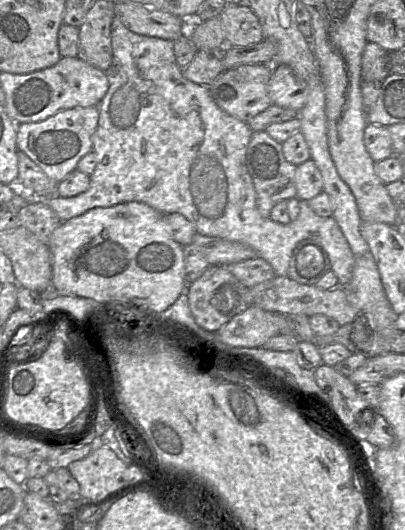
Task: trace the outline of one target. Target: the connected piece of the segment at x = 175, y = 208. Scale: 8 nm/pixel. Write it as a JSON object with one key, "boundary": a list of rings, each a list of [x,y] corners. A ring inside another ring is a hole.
{"boundary":[[[116,16],[111,24],[111,41],[113,59],[110,67],[105,71],[109,82],[109,88],[106,95],[98,104],[98,127],[92,135],[92,151],[96,156],[96,167],[90,175],[89,187],[86,191],[74,197],[60,197],[55,195],[49,198],[43,198],[46,204],[58,215],[61,222],[82,215],[88,210],[96,207],[111,207],[120,203],[139,201],[151,206],[161,213],[179,213],[183,215],[194,225],[198,234],[240,242],[253,248],[257,253],[257,257],[263,258],[272,266],[276,276],[287,276],[293,250],[300,242],[311,240],[321,246],[327,253],[331,264],[331,270],[337,276],[339,286],[348,287],[353,274],[355,257],[347,239],[333,216],[321,217],[317,215],[309,206],[308,201],[305,200],[299,201],[300,213],[297,219],[288,224],[277,223],[269,217],[263,217],[259,213],[256,204],[256,191],[246,166],[246,153],[253,131],[250,129],[247,122],[241,121],[221,110],[210,96],[208,87],[196,84],[183,76],[183,69],[177,64],[174,55],[173,41],[134,33],[125,27]]]}

